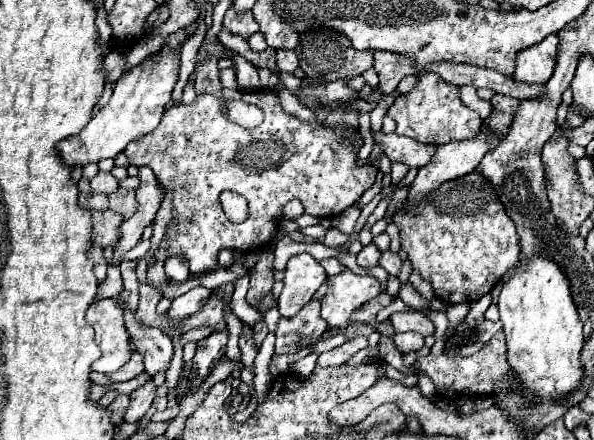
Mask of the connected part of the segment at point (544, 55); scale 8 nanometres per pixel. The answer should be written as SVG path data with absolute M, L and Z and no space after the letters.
M558 33L548 35L540 45L532 45L518 53L516 57L516 81L524 81L528 85L544 85L556 67L558 57Z

